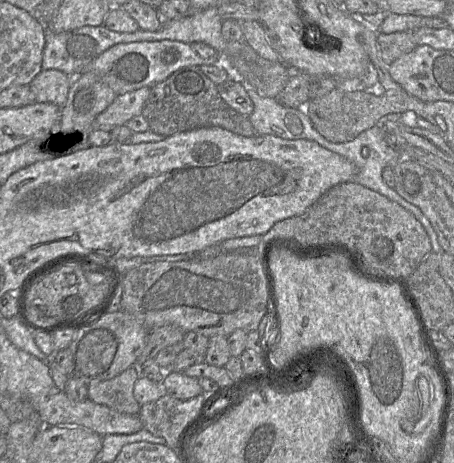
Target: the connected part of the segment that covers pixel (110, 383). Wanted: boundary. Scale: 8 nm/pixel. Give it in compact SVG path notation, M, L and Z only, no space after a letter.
M132 366L112 379L92 382L88 385L88 399L120 413L139 415L141 405L133 393L139 377L138 367Z

